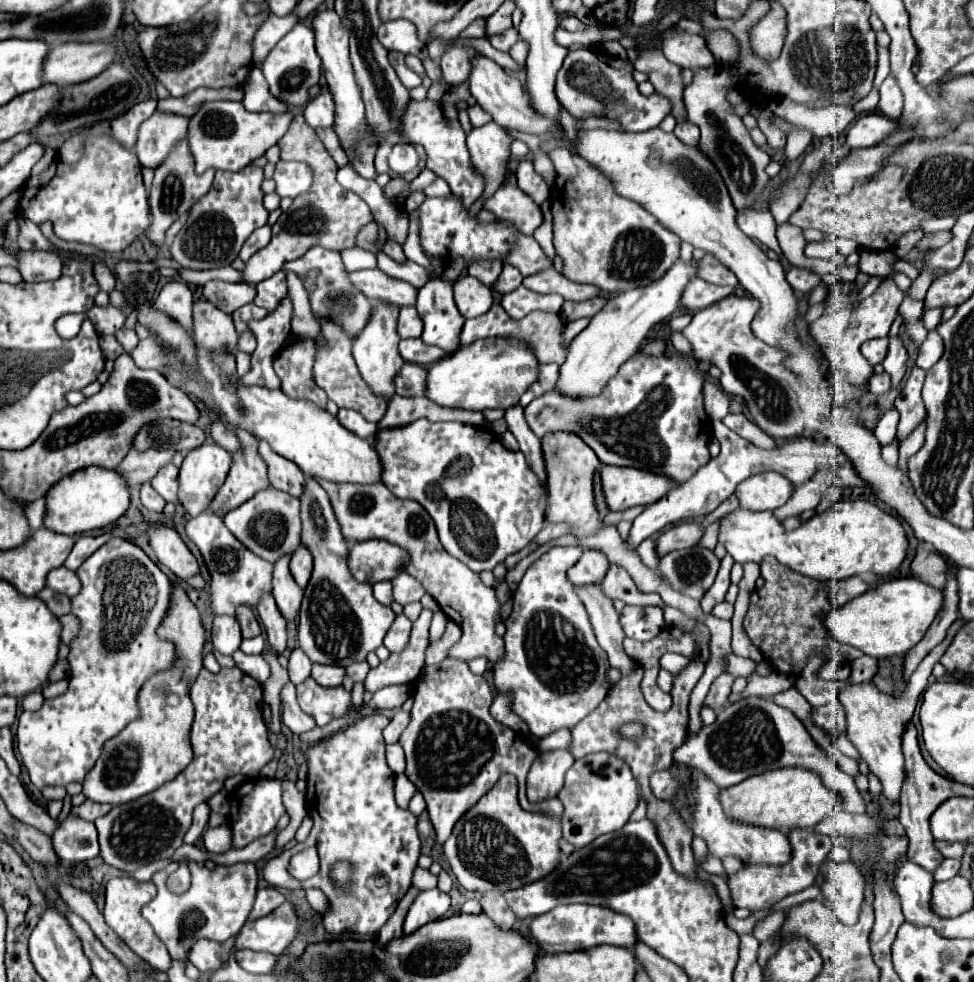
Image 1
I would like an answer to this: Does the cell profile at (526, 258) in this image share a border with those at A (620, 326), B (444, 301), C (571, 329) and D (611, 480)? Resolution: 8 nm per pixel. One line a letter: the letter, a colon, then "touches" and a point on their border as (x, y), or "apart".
A: apart
B: apart
C: apart
D: apart

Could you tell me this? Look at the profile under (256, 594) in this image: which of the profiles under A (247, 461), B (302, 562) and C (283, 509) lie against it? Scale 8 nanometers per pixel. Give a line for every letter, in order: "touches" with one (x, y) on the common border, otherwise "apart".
A: touches (214, 513)
B: apart
C: touches (244, 545)

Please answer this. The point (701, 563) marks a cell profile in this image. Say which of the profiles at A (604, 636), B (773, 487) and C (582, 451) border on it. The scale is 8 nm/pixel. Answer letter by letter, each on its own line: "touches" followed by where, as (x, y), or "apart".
A: apart
B: apart
C: touches (679, 591)

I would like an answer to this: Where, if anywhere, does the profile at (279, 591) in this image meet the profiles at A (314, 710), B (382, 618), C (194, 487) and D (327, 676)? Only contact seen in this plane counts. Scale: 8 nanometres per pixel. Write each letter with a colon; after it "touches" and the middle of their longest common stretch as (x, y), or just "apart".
A: apart
B: touches (300, 606)
C: apart
D: apart

